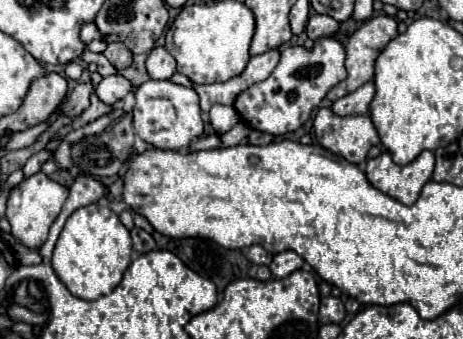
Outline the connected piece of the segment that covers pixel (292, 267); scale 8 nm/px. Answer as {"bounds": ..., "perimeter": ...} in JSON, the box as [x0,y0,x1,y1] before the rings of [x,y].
{"bounds":[269,251,303,279],"perimeter":[[[283,251],[283,253],[273,255],[273,261],[271,261],[269,269],[271,269],[271,273],[273,273],[275,279],[283,279],[283,277],[287,277],[289,273],[301,269],[301,265],[303,265],[303,259],[301,259],[297,253],[293,253],[293,251]]]}

